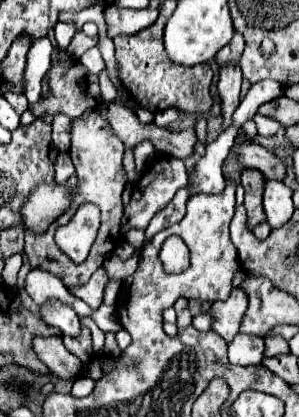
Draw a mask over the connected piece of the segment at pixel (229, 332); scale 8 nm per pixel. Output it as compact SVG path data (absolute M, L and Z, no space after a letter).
M232 290L228 300L212 304L212 314L214 314L212 330L218 332L226 342L230 342L238 334L246 308L248 308L248 296L244 294L244 290Z

